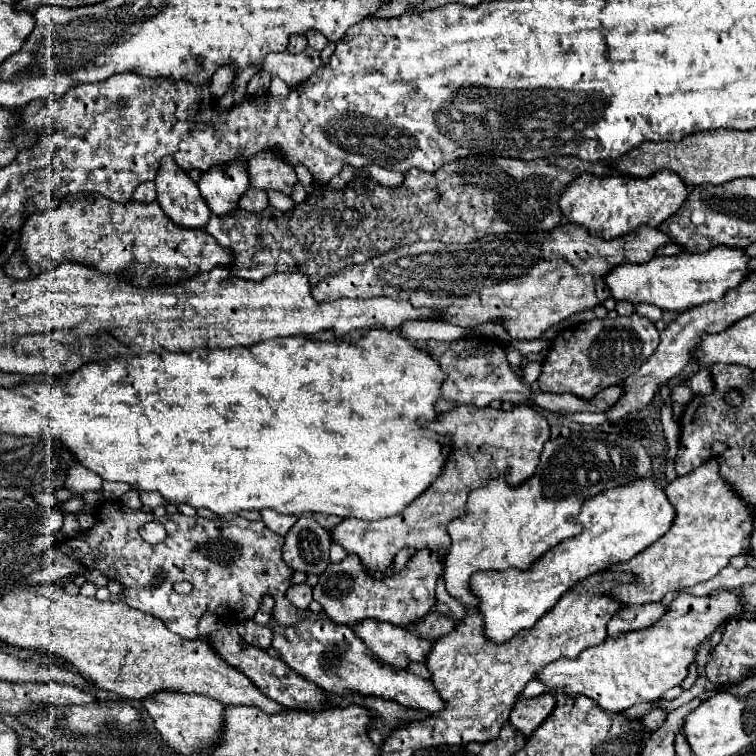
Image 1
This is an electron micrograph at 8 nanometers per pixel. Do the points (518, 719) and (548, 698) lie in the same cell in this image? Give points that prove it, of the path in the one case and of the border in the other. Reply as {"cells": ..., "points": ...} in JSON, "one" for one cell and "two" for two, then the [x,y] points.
{"cells":"one","points":[[526,723],[537,706]]}

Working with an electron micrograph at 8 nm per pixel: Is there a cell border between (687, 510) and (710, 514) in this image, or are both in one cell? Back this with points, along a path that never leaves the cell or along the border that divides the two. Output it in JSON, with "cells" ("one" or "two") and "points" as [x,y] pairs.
{"cells":"one","points":[[700,506]]}

